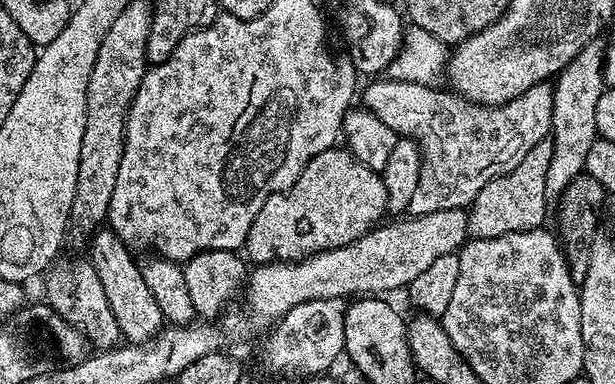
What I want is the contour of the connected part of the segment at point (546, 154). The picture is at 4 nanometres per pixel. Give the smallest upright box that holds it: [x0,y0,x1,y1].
[467,137,554,238]

